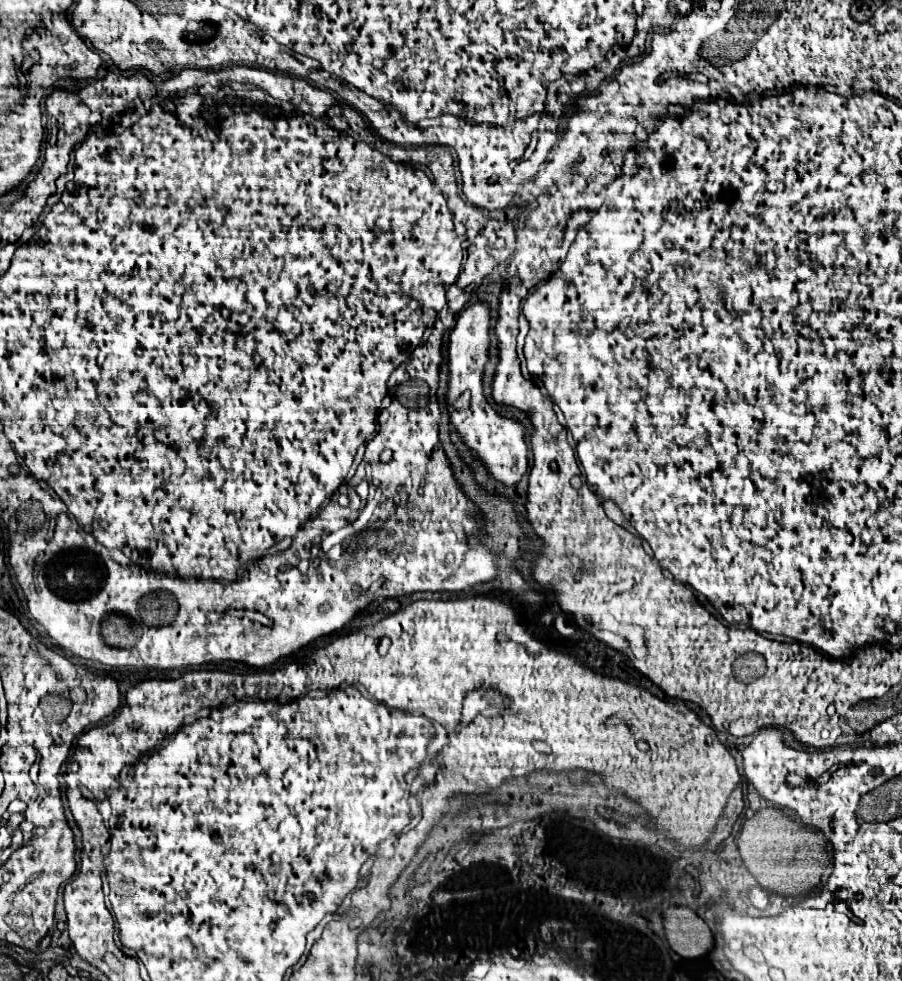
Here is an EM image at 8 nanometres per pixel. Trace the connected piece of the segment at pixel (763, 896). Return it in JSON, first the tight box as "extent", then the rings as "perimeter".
{"extent":[749,886,769,910],"perimeter":[[[761,886],[751,888],[751,890],[749,890],[749,898],[751,898],[751,904],[753,904],[755,908],[761,908],[761,910],[769,904],[769,894],[767,894]]]}

